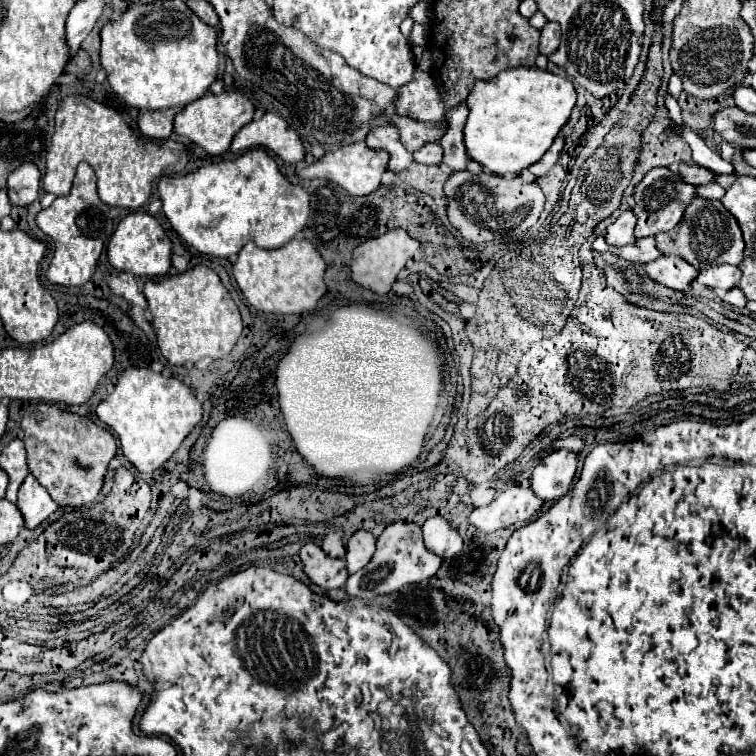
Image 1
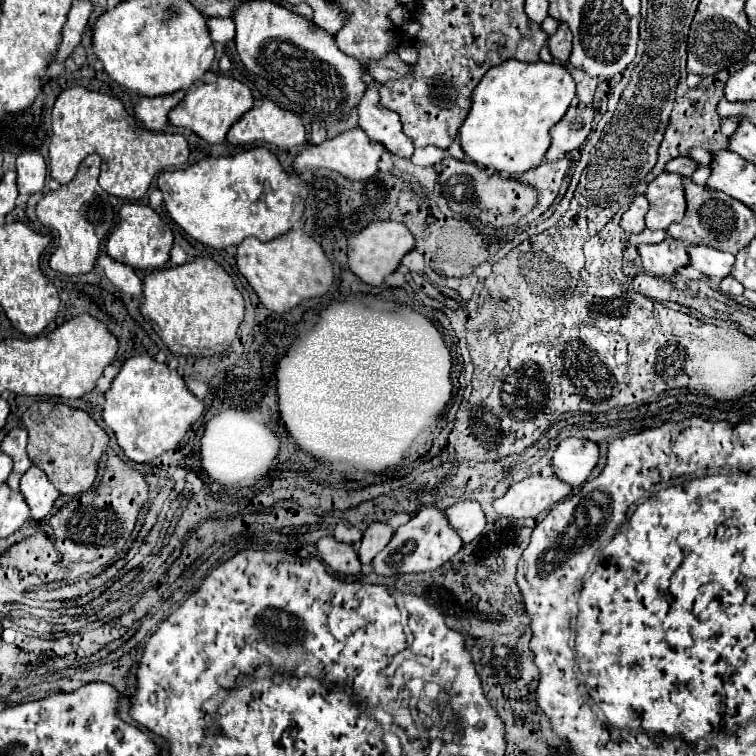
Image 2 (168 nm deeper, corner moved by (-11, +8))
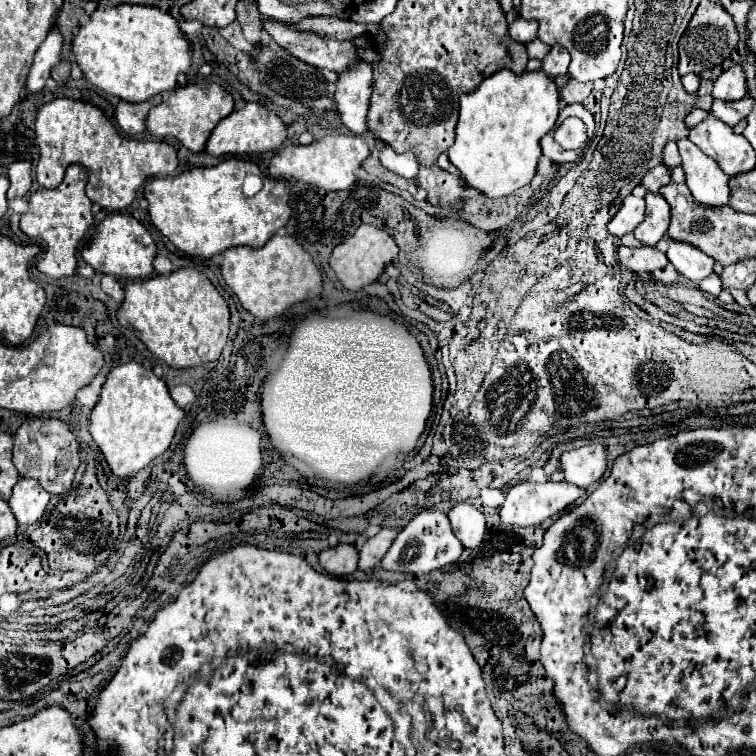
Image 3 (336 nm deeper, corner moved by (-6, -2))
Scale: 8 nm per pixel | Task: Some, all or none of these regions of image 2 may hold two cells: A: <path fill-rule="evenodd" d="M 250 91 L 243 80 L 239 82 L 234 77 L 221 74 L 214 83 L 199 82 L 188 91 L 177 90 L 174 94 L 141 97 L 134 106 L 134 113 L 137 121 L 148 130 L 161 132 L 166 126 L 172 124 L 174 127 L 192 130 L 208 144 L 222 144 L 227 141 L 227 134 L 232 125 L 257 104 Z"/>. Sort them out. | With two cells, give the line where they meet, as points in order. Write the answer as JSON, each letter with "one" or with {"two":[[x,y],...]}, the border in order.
{"A":{"two":[[187,91],[167,114],[169,123]]}}

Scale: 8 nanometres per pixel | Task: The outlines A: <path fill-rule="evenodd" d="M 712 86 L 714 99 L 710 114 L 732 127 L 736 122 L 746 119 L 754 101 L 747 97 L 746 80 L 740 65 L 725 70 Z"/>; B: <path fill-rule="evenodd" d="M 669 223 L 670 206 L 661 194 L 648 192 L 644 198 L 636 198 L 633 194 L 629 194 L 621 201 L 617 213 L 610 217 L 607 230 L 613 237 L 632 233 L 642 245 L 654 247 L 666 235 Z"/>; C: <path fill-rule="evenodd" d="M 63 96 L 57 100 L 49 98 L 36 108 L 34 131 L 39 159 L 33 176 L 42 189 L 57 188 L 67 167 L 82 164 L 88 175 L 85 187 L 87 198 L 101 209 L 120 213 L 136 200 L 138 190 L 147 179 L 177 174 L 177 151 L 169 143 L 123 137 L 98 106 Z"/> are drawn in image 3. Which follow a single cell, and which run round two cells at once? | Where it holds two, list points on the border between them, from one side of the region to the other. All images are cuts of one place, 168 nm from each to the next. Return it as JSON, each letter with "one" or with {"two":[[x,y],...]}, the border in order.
{"A":{"two":[[746,97],[735,100],[714,99]]},"B":{"two":[[644,198],[644,218],[632,230],[632,233]]},"C":"one"}

